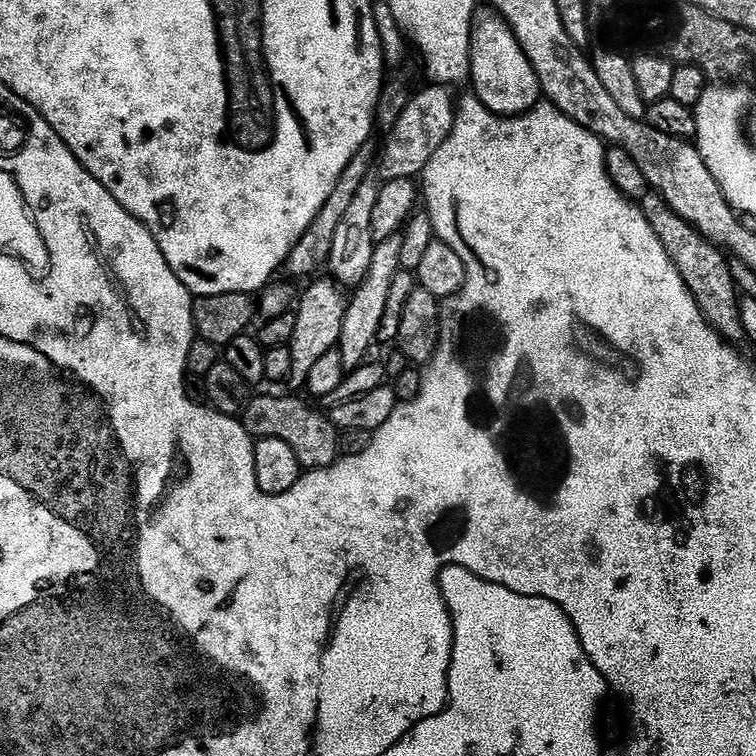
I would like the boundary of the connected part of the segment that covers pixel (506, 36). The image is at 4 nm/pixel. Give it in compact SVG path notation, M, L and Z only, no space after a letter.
M495 10L487 11L481 11L475 17L477 20L470 24L468 71L471 91L491 112L500 116L520 116L541 103L540 83L508 21Z

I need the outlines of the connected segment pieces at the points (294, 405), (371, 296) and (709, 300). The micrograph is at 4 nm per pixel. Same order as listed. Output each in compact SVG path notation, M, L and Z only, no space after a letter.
M256 396L242 409L242 428L249 436L265 440L278 438L294 450L301 469L330 468L341 455L338 429L323 411L315 412L308 404L292 396Z
M394 235L373 247L370 270L366 270L366 278L362 278L362 282L355 285L353 292L356 293L353 294L352 300L350 296L347 301L344 317L342 318L338 351L341 363L349 369L354 369L359 364L365 363L367 356L364 355L371 350L372 343L374 345L377 343L382 314L386 310L386 298L390 294L390 286L392 280L396 277L396 273L401 271L399 264L400 246L401 237Z
M645 191L639 205L644 211L646 222L650 222L654 234L658 234L666 254L670 254L682 282L686 282L690 294L696 299L696 305L700 307L703 316L709 322L735 321L738 316L738 289L732 277L732 264L729 257L717 245L709 242L694 225L683 220L668 205L660 192Z

